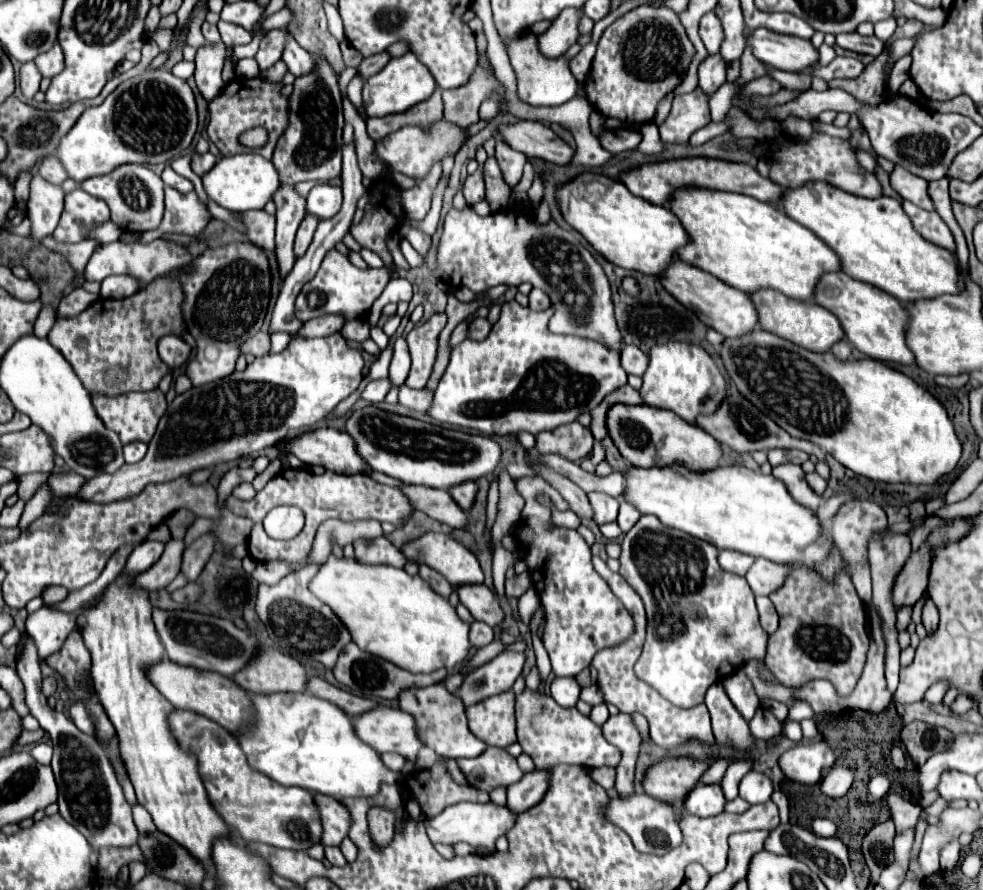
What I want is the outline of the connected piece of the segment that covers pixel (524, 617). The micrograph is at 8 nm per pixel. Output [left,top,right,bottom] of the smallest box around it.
[518,588,540,626]

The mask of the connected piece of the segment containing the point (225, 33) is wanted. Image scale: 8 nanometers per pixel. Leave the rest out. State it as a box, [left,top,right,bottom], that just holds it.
[218,22,252,46]

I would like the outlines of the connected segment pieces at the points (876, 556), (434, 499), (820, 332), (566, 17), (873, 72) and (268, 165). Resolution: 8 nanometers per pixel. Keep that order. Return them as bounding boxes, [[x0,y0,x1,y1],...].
[[868,534,910,692],[400,484,466,528],[750,288,844,352],[538,8,584,58],[830,48,888,106],[202,154,280,212]]

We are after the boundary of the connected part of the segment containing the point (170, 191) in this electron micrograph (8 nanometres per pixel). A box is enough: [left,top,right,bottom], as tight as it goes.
[142,186,212,242]

